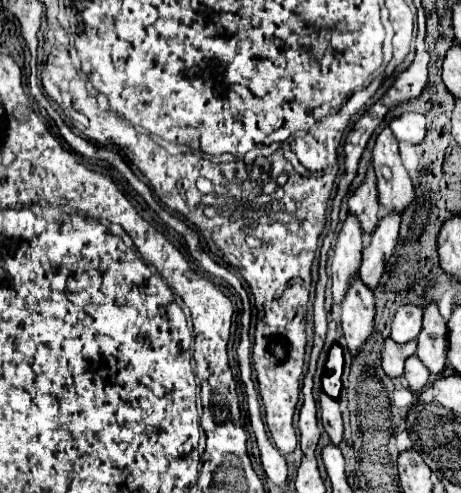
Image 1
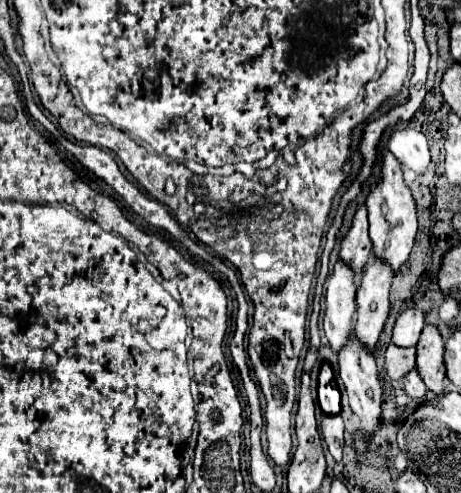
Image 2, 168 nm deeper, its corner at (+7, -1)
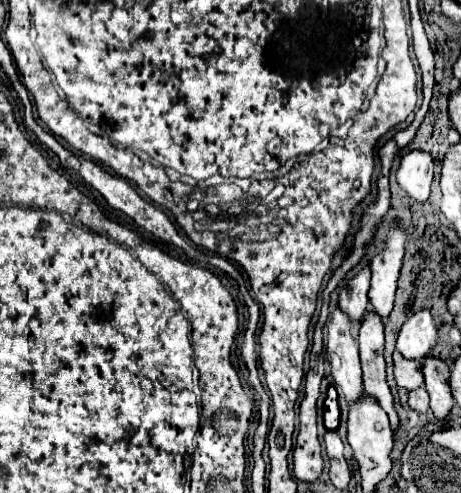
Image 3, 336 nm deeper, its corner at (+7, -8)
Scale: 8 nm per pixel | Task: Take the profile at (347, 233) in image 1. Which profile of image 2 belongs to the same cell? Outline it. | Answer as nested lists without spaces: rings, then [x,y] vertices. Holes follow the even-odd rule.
[[[337,261],[333,273],[327,279],[325,293],[325,335],[333,347],[339,351],[349,335],[353,333],[353,317],[355,317],[355,273],[345,261]]]

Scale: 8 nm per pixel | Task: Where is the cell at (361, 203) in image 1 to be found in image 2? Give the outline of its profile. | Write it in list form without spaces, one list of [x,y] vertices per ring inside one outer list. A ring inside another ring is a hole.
[[[361,203],[361,205],[357,205],[353,223],[341,241],[341,259],[355,271],[357,277],[361,275],[363,267],[371,259],[373,245],[371,245],[367,229],[369,229],[367,227],[367,209],[365,209],[365,203]]]

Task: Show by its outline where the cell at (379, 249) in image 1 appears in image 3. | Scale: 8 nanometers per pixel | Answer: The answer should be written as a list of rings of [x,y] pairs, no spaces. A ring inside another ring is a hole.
[[[367,312],[359,328],[359,350],[363,364],[363,384],[365,392],[381,404],[389,416],[393,434],[399,430],[399,416],[393,406],[393,394],[385,380],[385,358],[383,358],[383,320],[375,312]]]

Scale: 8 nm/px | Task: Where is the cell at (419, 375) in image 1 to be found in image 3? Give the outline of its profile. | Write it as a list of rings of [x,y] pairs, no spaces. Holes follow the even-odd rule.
[[[417,388],[413,392],[409,392],[409,408],[417,410],[417,412],[427,412],[429,410],[429,394],[425,388]]]

